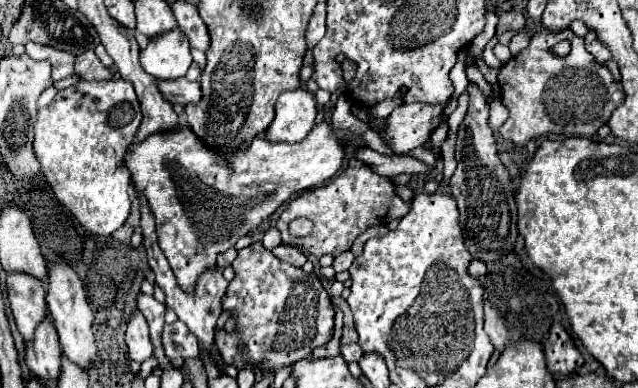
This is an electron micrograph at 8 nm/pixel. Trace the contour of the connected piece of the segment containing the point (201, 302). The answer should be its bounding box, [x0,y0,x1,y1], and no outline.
[136,190,228,352]

